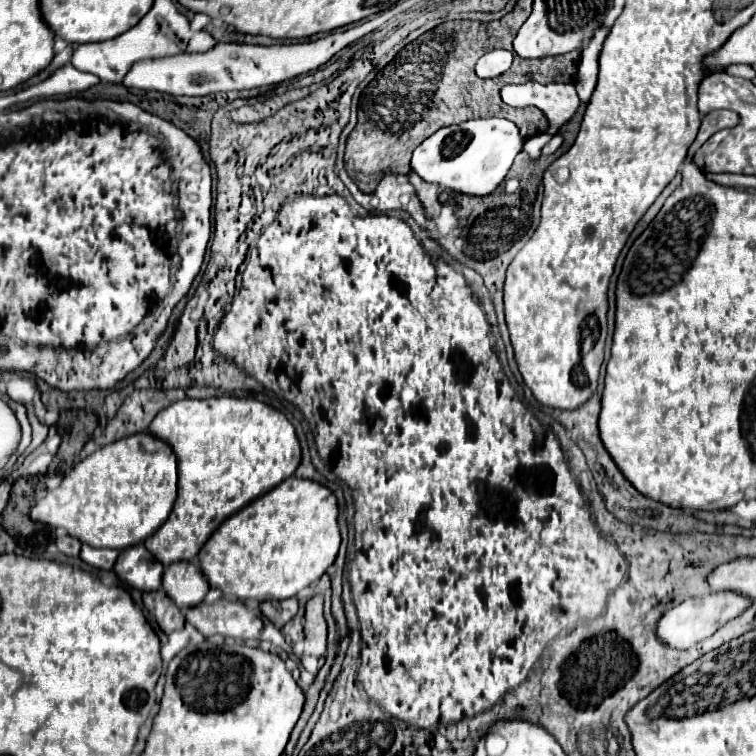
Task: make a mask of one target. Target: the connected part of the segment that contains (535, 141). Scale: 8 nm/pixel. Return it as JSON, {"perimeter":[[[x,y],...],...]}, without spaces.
{"perimeter":[[[540,133],[533,137],[526,139],[523,150],[529,155],[532,159],[537,159],[541,154],[541,143],[549,141],[549,135],[546,133]]]}

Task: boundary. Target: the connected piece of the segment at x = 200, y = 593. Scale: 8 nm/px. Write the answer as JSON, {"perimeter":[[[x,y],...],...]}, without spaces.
{"perimeter":[[[178,561],[166,567],[162,589],[180,609],[188,609],[204,601],[210,583],[196,561]]]}

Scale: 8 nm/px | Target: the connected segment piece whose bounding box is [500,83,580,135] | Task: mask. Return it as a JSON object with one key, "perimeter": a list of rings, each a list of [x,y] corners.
{"perimeter":[[[524,83],[524,85],[504,85],[500,91],[500,97],[506,105],[510,107],[538,107],[544,111],[544,115],[550,121],[548,133],[554,135],[558,133],[558,129],[576,113],[580,99],[576,95],[574,85],[568,89],[568,93],[558,93],[554,85],[562,85],[562,83],[548,83],[548,85],[540,85],[540,83]]]}

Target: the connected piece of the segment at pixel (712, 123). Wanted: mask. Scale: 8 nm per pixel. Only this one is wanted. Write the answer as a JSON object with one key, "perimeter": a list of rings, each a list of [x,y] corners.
{"perimeter":[[[712,111],[702,119],[698,134],[687,152],[687,158],[692,158],[695,152],[712,136],[716,131],[724,127],[736,127],[738,113],[734,111]]]}

